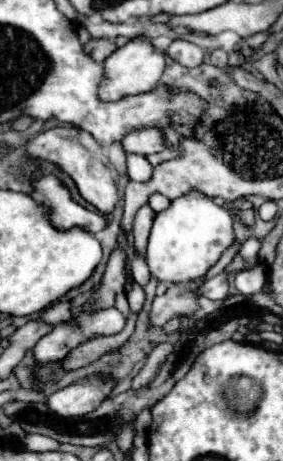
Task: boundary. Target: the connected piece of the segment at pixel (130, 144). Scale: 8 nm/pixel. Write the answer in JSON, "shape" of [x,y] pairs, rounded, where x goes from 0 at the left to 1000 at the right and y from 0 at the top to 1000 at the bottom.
{"shape":[[[519,273],[519,278],[477,278],[442,291],[435,299],[435,321],[442,330],[477,330],[498,338],[569,330],[590,317],[583,291],[555,273]]]}

